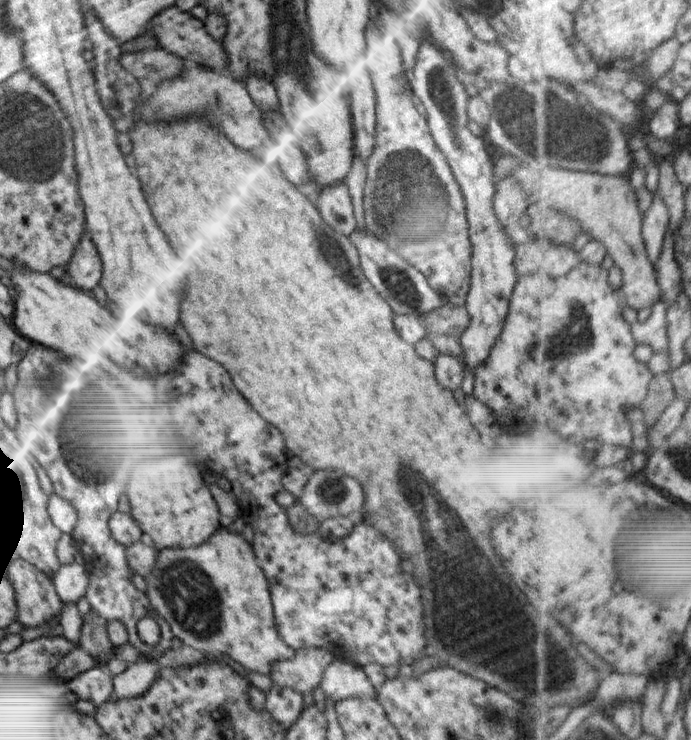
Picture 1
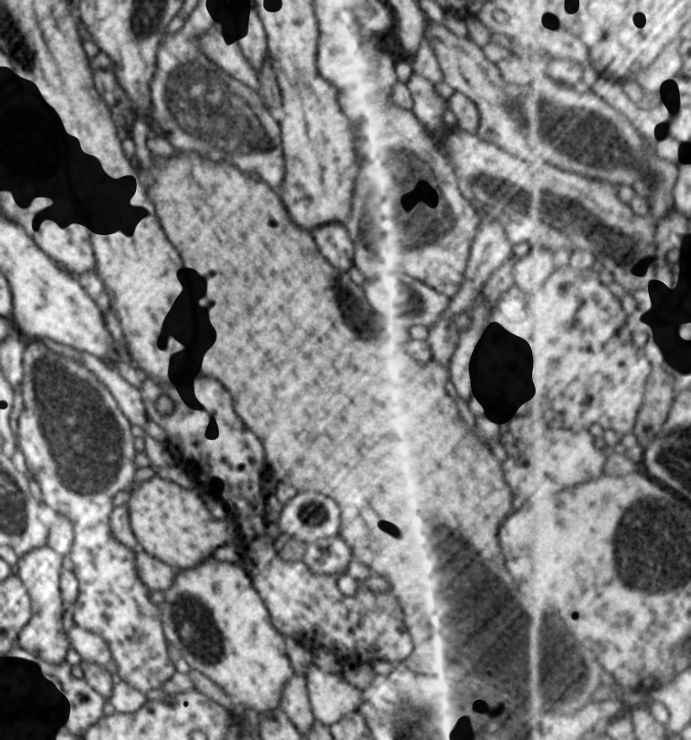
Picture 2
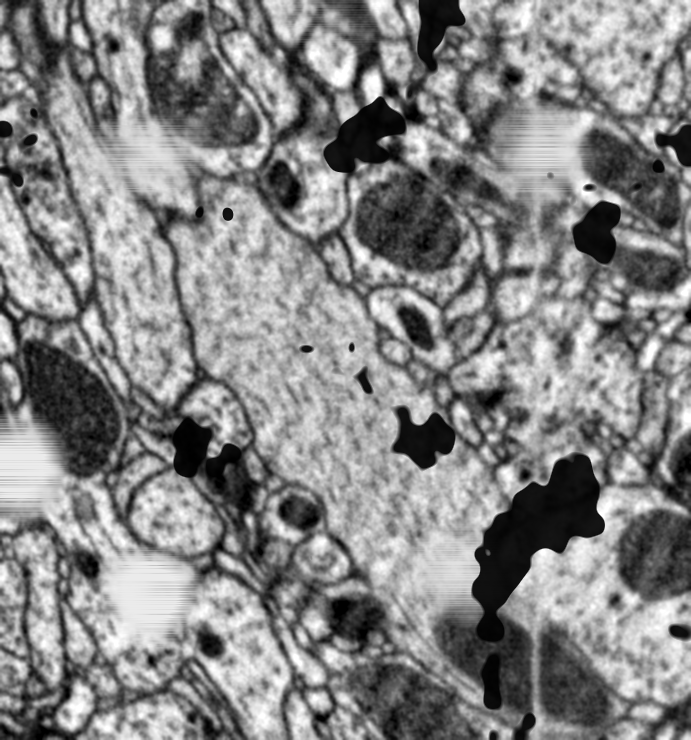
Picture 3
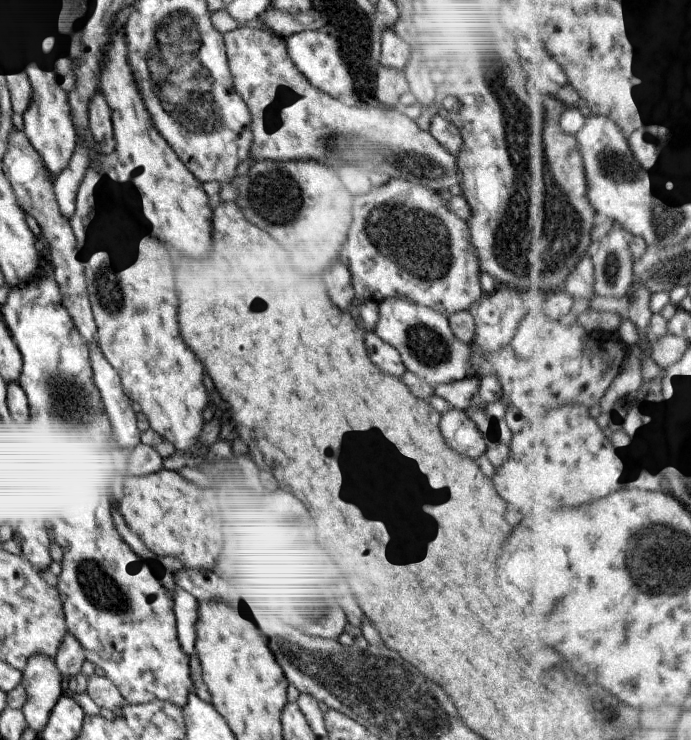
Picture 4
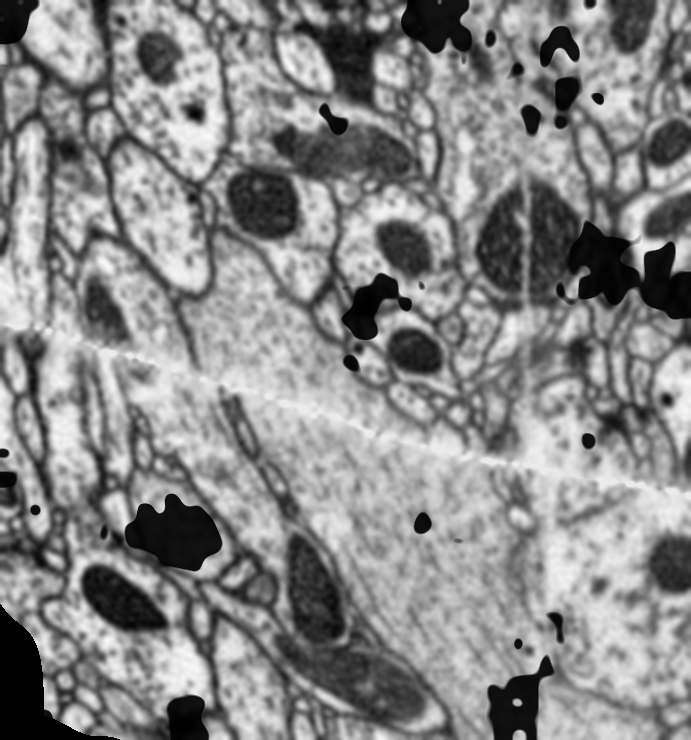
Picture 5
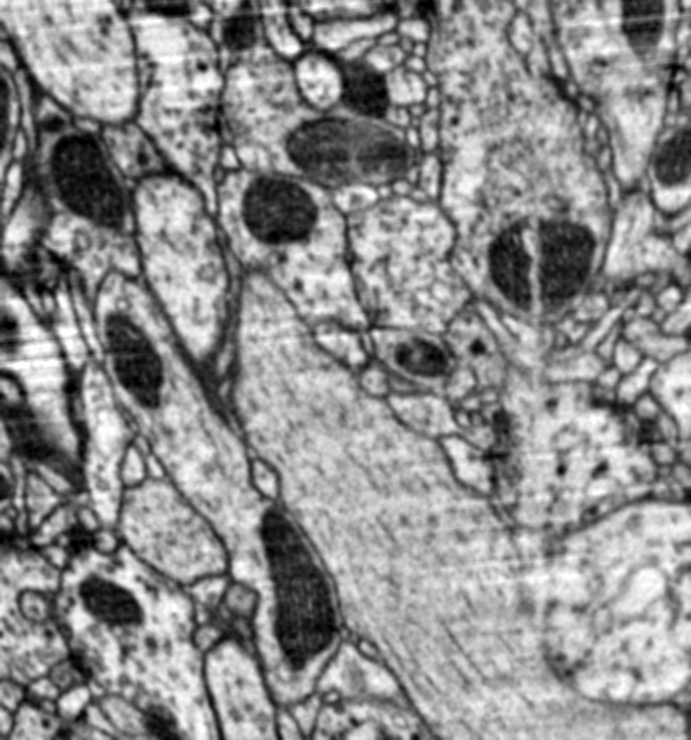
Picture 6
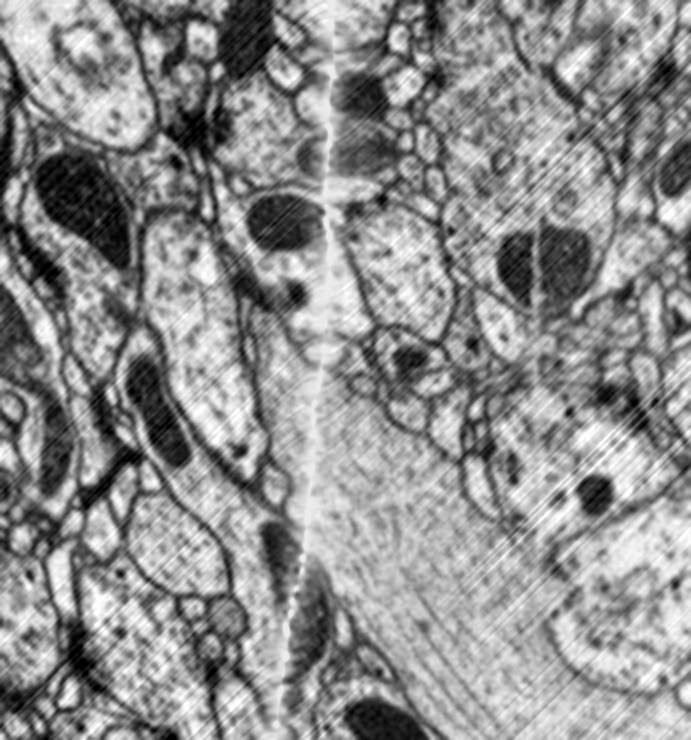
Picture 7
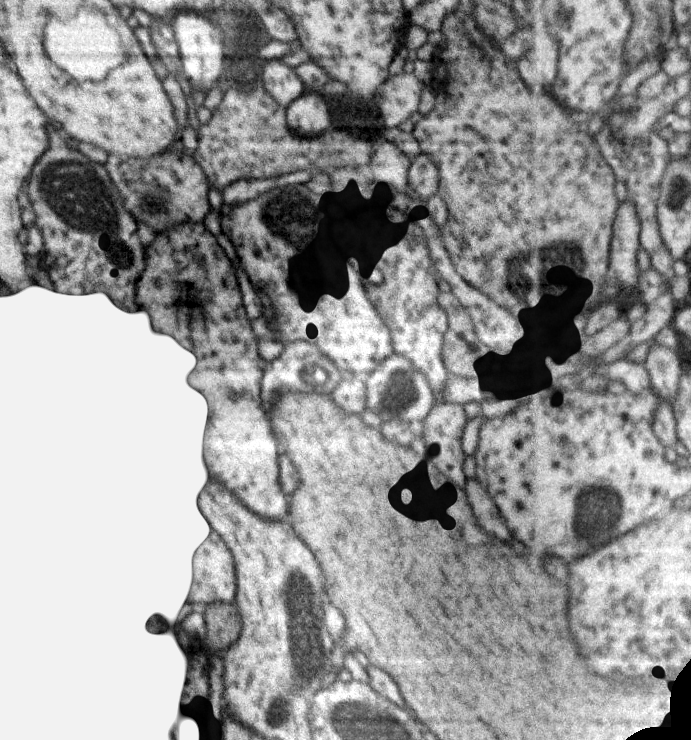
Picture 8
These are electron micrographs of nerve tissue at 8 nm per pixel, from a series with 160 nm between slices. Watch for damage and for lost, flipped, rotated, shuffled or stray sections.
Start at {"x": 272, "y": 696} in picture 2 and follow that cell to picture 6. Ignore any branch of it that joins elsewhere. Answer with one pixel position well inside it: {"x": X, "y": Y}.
{"x": 247, "y": 718}

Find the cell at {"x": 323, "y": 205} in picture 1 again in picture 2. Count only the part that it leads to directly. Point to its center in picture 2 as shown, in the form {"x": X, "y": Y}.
{"x": 332, "y": 242}

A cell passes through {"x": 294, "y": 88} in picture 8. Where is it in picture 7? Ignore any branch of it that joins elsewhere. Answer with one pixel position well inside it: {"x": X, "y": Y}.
{"x": 285, "y": 73}

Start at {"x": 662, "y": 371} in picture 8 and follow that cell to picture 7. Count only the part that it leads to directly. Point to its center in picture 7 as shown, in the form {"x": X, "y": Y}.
{"x": 652, "y": 306}

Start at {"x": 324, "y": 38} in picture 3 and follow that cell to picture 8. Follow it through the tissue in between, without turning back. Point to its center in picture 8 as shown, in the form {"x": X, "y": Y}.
{"x": 306, "y": 116}

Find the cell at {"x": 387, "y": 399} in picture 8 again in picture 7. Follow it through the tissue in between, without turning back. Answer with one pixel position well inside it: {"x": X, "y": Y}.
{"x": 402, "y": 356}

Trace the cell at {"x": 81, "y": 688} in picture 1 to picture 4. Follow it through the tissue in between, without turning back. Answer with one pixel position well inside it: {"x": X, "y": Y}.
{"x": 64, "y": 721}

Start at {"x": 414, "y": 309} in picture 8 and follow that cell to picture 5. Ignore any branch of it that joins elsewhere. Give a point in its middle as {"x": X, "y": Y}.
{"x": 392, "y": 251}

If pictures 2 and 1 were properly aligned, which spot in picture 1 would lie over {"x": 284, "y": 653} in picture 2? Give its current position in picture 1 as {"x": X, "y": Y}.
{"x": 288, "y": 638}

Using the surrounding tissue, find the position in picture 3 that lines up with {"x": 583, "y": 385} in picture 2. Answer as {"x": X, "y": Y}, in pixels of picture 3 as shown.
{"x": 584, "y": 394}

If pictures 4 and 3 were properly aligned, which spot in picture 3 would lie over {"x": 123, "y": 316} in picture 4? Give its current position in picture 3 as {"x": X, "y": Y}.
{"x": 123, "y": 316}

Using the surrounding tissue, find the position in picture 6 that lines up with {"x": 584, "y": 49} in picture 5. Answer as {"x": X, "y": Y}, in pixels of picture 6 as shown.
{"x": 594, "y": 51}

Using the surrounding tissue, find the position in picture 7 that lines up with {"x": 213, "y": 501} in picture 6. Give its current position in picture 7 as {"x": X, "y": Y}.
{"x": 212, "y": 508}

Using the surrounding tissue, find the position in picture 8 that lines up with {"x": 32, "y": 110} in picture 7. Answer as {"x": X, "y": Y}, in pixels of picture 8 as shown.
{"x": 33, "y": 103}

